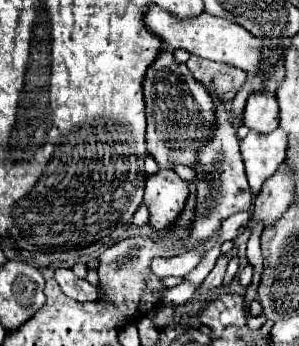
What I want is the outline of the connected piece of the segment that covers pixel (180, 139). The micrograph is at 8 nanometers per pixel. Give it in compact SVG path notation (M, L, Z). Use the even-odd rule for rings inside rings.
M164 50L146 72L144 98L146 98L146 118L148 118L146 144L148 144L150 156L158 162L160 168L176 168L178 164L196 168L198 166L196 150L200 150L202 142L206 142L206 138L210 138L210 126L214 126L214 102L212 102L210 94L198 82L194 82L186 64L176 62L174 56Z

